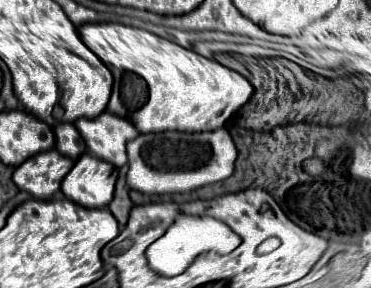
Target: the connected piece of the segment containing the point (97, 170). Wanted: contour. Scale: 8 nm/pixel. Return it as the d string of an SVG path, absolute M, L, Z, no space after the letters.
M81 155L61 183L67 199L83 207L107 207L113 199L117 167L97 157Z

